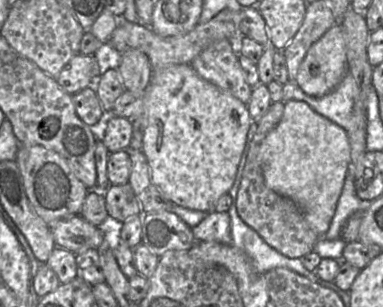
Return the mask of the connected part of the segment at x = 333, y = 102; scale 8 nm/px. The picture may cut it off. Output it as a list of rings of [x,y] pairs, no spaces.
[[[348,72],[336,89],[322,97],[311,97],[296,86],[293,100],[307,103],[318,114],[346,130],[350,128],[356,92],[356,82]]]

